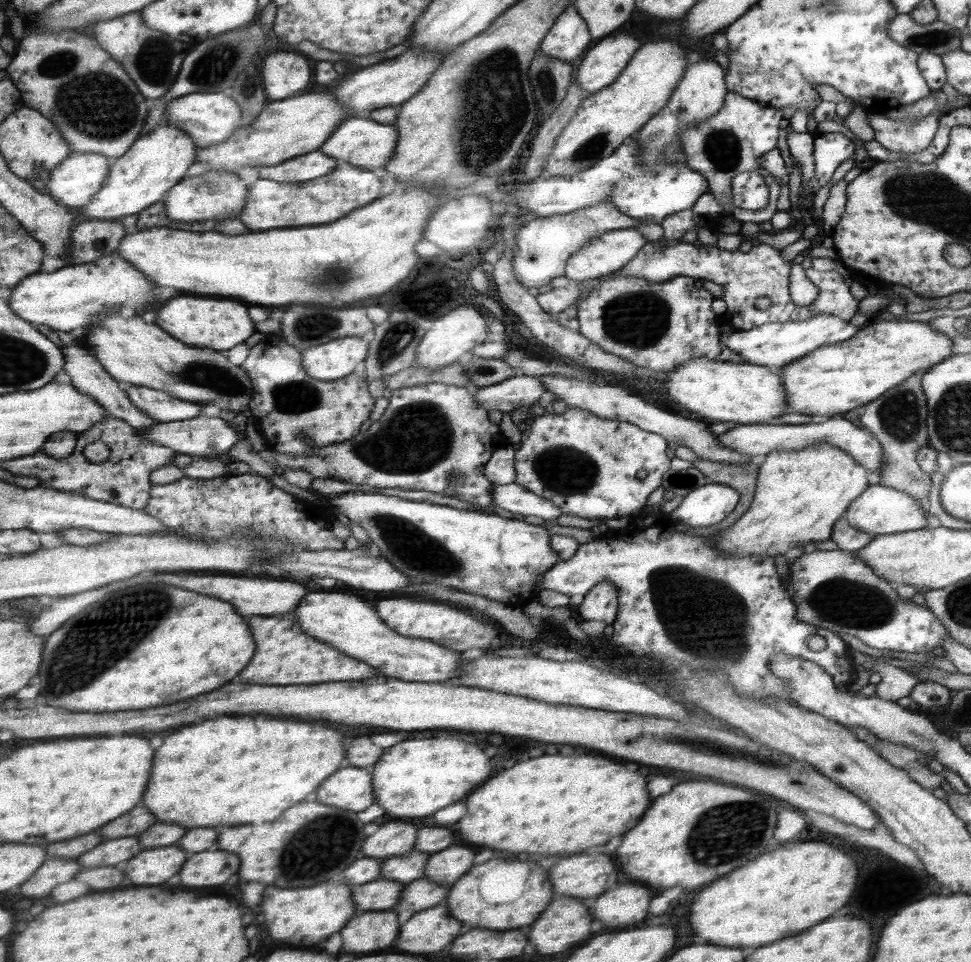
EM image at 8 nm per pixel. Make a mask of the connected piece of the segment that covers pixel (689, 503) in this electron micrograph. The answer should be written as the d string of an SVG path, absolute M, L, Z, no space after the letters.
M709 483L691 490L667 515L675 524L713 527L735 508L739 500L737 491L730 487Z

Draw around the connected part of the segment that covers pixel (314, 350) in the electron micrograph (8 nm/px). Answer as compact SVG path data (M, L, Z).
M369 337L338 338L305 350L302 353L303 366L309 376L331 382L361 370L369 353Z

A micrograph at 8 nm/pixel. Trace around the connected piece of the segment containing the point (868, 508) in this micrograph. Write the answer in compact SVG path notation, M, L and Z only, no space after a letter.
M876 484L869 485L858 498L855 498L843 517L855 530L874 536L923 529L926 525L923 516L925 513L925 507L914 502L911 496L902 491L895 491L895 488Z

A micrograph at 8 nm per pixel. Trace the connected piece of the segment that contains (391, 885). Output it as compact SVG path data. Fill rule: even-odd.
M376 880L353 886L355 890L355 904L359 906L359 914L363 912L375 912L375 910L387 911L397 905L402 899L405 884L400 882L389 882L389 880Z

